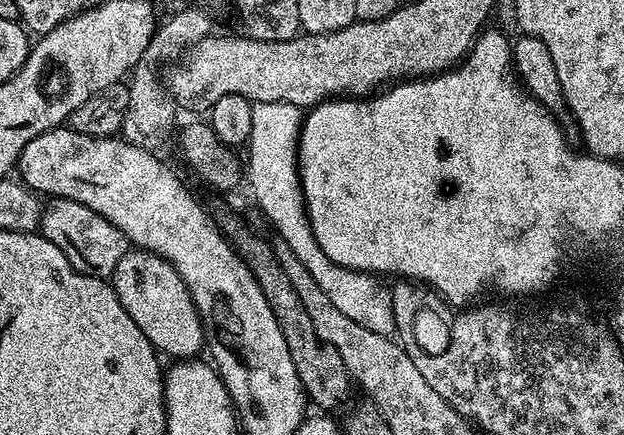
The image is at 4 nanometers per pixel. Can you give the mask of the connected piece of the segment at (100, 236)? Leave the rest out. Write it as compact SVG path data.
M61 197L49 200L43 206L38 229L46 240L62 251L72 272L91 277L111 278L114 267L118 267L118 259L122 259L122 255L130 249L130 242L124 238L124 233L105 217L90 211L90 207L82 203Z

